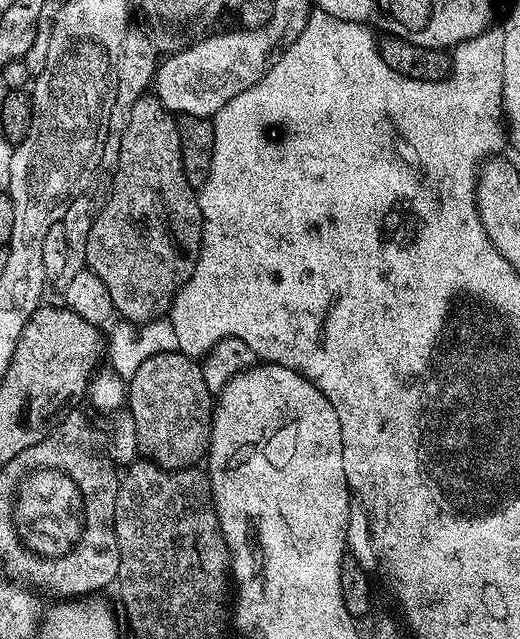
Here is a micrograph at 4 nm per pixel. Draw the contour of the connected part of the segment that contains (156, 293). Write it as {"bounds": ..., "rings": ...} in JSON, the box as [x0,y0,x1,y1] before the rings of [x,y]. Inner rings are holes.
{"bounds":[84,95,204,323],"rings":[[[140,95],[133,101],[126,111],[128,122],[125,123],[124,129],[119,130],[120,134],[120,150],[118,151],[118,163],[116,164],[112,177],[112,194],[108,198],[103,198],[100,214],[92,218],[92,226],[90,227],[90,235],[86,239],[86,255],[84,260],[87,268],[94,271],[102,283],[106,283],[106,291],[110,291],[110,299],[114,303],[117,314],[125,321],[139,323],[142,321],[154,321],[163,318],[165,314],[171,310],[176,292],[180,290],[186,283],[186,279],[190,279],[190,275],[194,275],[194,267],[198,263],[198,255],[200,254],[200,244],[202,243],[202,227],[204,220],[202,219],[202,211],[200,210],[200,198],[197,190],[186,179],[184,168],[182,167],[182,151],[180,150],[180,136],[178,135],[177,118],[162,104],[155,95]]]}

